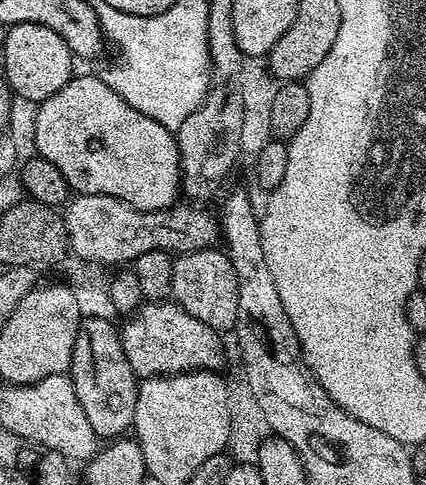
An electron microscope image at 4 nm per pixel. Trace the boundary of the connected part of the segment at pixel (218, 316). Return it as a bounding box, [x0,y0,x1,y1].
[171,246,238,333]

